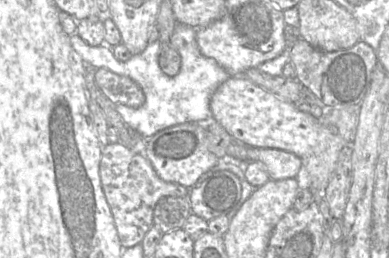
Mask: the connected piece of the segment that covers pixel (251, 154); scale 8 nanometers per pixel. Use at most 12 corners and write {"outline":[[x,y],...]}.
{"outline":[[248,147],[250,163],[260,161],[273,180],[295,178],[300,157],[280,149]]}

